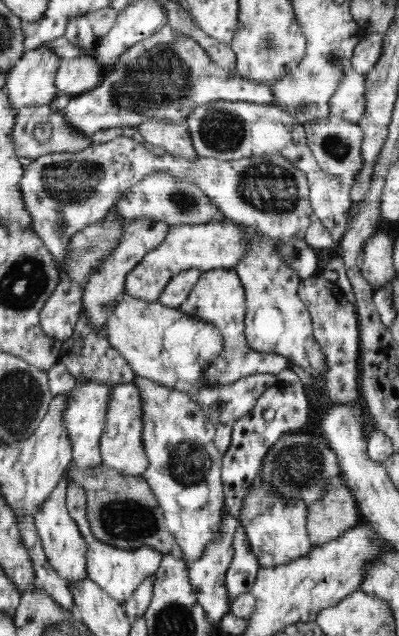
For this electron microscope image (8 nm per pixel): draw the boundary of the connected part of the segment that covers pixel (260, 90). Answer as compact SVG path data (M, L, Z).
M175 32L174 39L167 41L163 38L161 44L148 52L144 52L130 65L124 65L121 68L111 67L104 71L101 83L90 92L71 96L63 112L66 121L72 127L76 127L86 136L91 136L99 130L137 127L148 119L185 124L185 118L195 106L219 100L274 105L274 91L272 91L271 84L252 81L249 78L241 77L236 71L218 66L198 42Z

